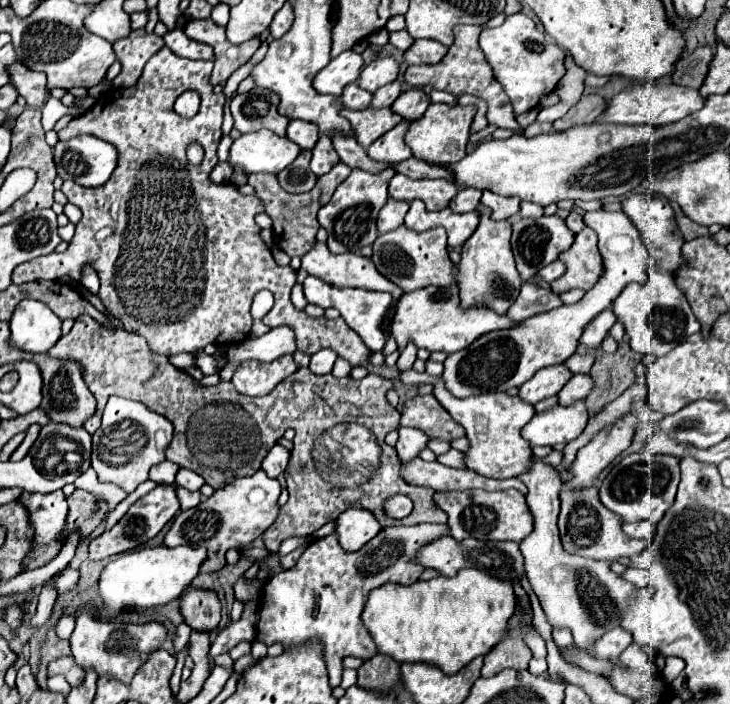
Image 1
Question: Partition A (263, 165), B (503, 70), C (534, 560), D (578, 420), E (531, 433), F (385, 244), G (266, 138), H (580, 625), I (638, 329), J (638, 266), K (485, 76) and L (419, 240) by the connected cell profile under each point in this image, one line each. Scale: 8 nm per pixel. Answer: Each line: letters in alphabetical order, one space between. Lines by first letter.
A G
B
C H
D E
F L
I
J
K

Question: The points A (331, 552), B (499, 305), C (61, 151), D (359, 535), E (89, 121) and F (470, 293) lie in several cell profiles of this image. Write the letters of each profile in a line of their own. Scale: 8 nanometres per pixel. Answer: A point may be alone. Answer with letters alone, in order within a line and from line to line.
A
B F
C
D
E

